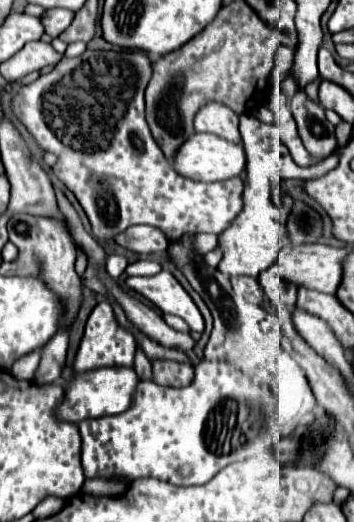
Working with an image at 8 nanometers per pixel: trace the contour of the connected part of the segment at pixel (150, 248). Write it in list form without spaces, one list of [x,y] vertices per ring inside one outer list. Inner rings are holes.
[[[130,226],[118,238],[114,238],[118,246],[136,252],[136,254],[154,254],[154,252],[166,252],[168,240],[166,236],[152,226]]]

